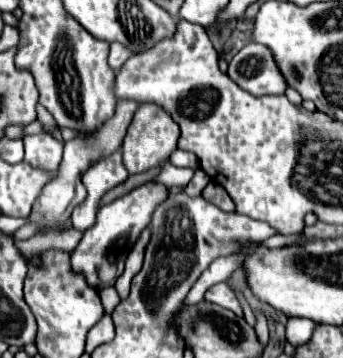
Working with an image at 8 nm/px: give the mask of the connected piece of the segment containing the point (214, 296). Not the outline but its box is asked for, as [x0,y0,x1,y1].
[204,284,244,318]

